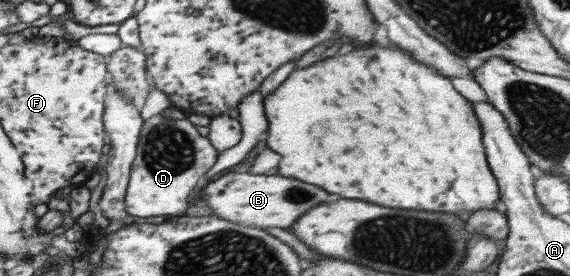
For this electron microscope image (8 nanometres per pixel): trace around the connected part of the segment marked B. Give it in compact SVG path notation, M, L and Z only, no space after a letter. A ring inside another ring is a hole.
M229 173L213 183L207 185L201 199L213 209L213 213L221 219L229 219L233 223L241 223L247 227L289 227L293 225L303 213L309 209L325 203L335 201L331 193L317 185L309 185L291 177L281 175L253 175L253 173ZM211 189L211 199L209 199Z

